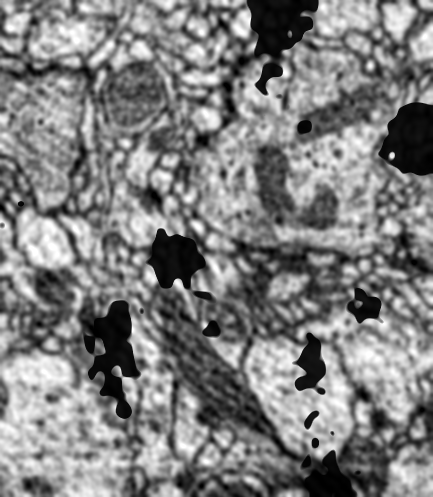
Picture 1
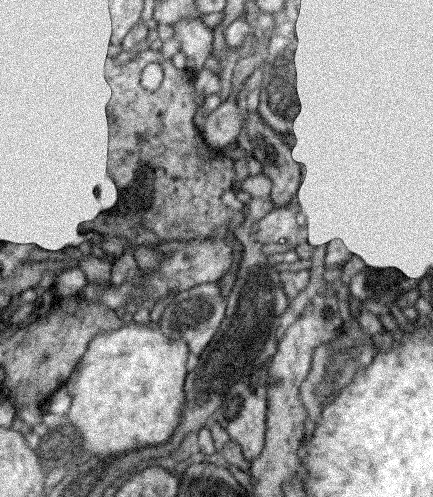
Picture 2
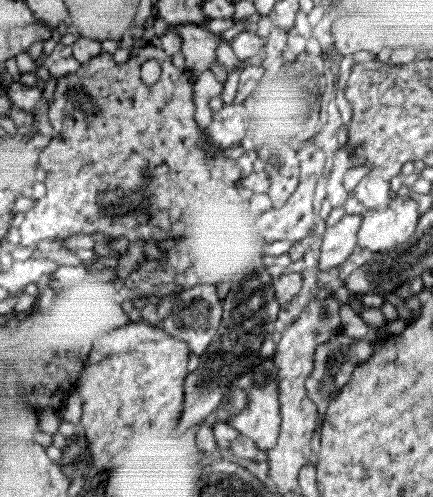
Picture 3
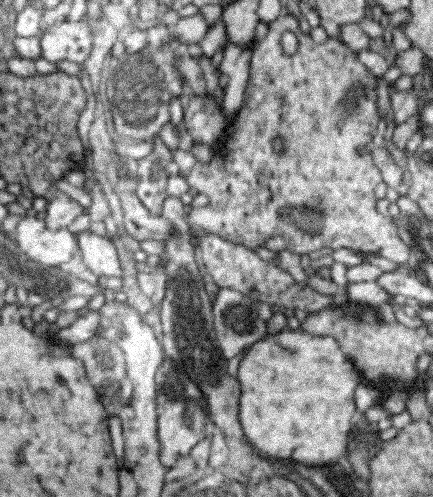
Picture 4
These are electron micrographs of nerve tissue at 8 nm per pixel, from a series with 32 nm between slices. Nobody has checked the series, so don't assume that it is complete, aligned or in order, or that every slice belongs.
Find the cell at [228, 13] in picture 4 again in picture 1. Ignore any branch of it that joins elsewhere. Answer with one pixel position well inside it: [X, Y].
[241, 29]

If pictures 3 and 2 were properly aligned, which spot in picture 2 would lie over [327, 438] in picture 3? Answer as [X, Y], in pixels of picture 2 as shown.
[320, 444]

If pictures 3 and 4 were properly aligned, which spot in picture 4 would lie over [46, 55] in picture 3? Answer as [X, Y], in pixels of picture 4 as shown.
[392, 51]

